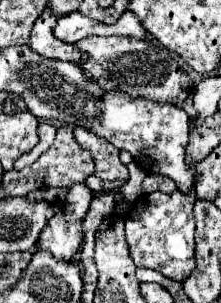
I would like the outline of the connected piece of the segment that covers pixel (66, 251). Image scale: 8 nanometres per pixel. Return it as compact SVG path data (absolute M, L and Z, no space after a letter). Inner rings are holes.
M84 183L72 185L66 199L54 205L56 213L50 219L50 225L42 231L36 243L38 249L52 253L52 257L56 257L58 261L70 261L80 247L80 223L88 211L90 201L92 193Z

